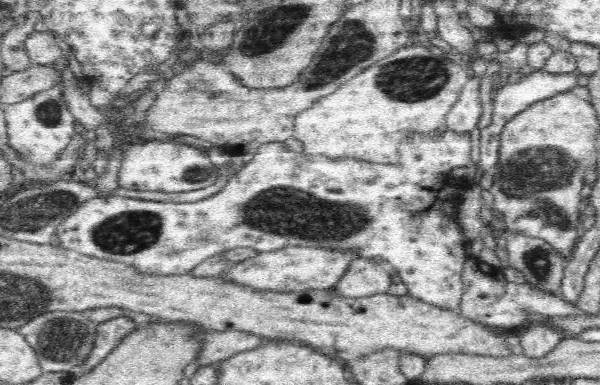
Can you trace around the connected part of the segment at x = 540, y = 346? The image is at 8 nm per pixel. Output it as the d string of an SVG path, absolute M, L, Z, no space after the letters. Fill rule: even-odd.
M531 326L520 335L522 353L530 358L537 359L546 356L562 341L564 334L560 330L551 329L549 326Z

